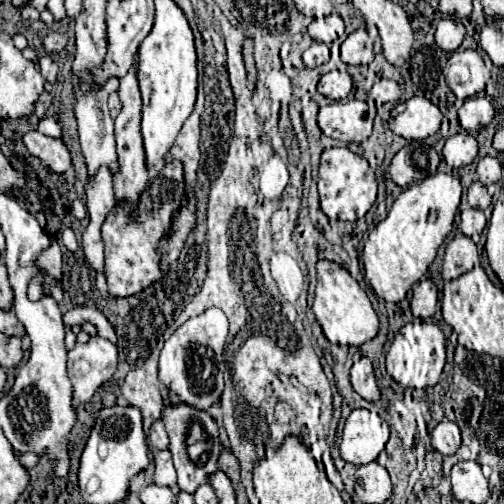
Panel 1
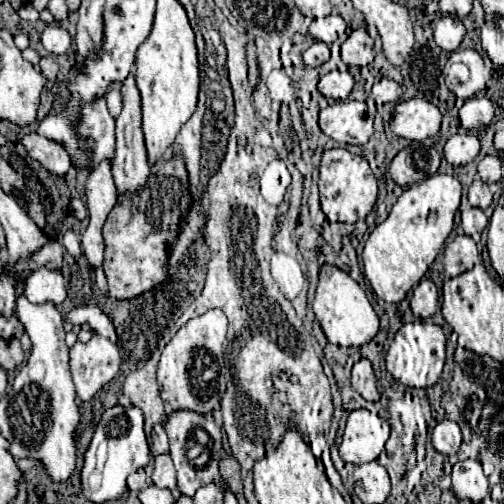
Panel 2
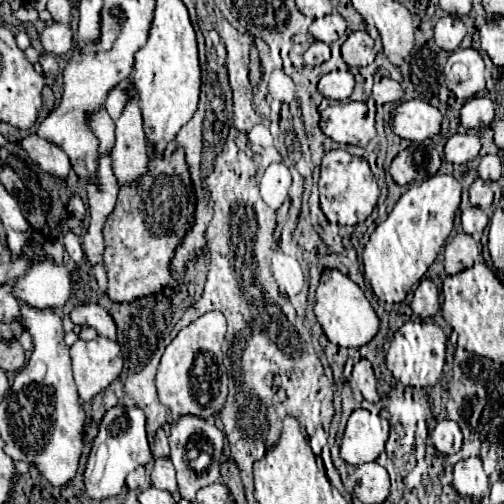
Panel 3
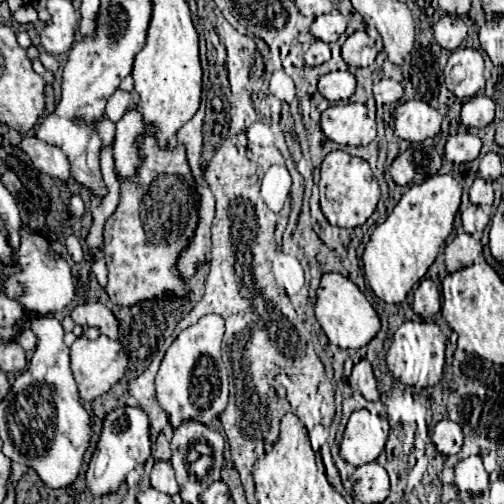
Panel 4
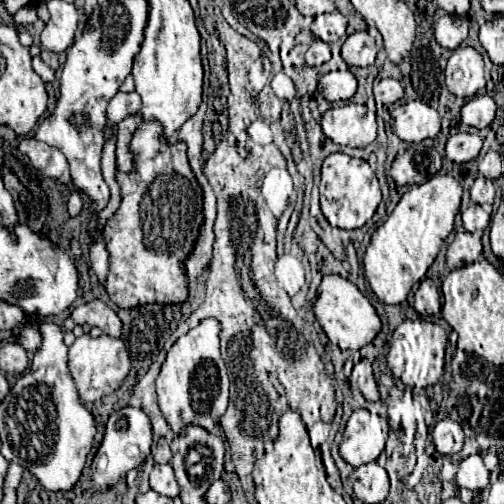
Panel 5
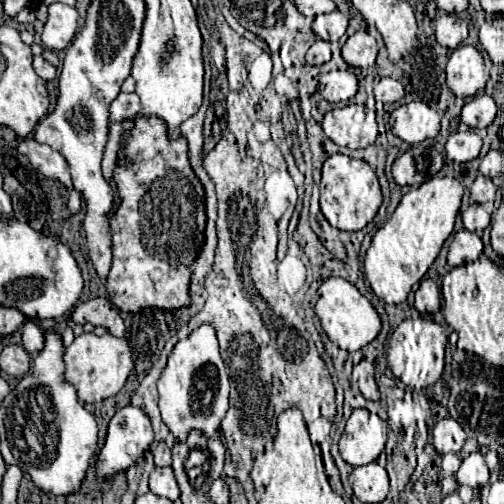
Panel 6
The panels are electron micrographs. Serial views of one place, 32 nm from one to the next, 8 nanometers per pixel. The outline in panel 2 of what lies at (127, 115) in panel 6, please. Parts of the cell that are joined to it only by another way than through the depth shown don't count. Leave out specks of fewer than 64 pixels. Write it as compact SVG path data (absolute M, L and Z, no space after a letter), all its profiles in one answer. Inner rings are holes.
M120 90L108 92L106 100L110 116L118 118L118 114L122 112L122 94L120 94Z

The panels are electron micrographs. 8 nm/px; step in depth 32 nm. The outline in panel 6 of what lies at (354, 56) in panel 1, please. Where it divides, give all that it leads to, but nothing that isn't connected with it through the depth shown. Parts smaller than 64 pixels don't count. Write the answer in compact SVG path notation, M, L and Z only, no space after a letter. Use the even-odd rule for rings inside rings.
M368 32L352 34L342 46L342 58L348 66L354 68L370 68L376 62L378 46L376 40Z

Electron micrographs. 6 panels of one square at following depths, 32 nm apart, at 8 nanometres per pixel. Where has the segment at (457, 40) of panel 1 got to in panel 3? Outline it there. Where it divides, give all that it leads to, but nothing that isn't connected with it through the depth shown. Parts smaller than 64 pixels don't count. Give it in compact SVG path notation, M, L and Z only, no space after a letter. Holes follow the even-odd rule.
M442 16L438 20L438 24L434 26L434 38L436 38L436 44L444 50L456 50L460 46L460 42L464 40L466 36L466 26L460 18L454 18L454 16Z

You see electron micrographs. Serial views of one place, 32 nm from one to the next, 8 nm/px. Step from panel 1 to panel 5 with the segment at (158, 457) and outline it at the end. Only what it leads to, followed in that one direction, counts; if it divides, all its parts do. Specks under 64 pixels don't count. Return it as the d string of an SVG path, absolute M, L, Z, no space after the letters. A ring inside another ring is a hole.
M164 464L164 466L154 466L152 474L150 474L150 488L162 496L168 498L176 498L180 494L172 466Z

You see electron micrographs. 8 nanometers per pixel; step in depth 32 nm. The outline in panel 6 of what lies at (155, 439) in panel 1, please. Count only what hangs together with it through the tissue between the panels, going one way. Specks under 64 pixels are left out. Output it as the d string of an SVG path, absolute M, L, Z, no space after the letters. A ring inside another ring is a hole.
M160 442L156 446L156 450L154 450L154 464L160 466L160 468L172 464L172 452L170 452L170 448L168 448L166 442Z

